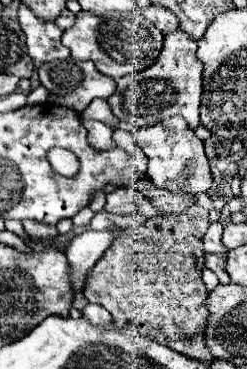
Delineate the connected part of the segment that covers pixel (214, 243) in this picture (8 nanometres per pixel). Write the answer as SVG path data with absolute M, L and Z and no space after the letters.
M213 222L209 226L207 234L203 236L203 248L205 248L205 252L227 256L227 248L221 242L221 232L223 232L223 224L221 222Z

